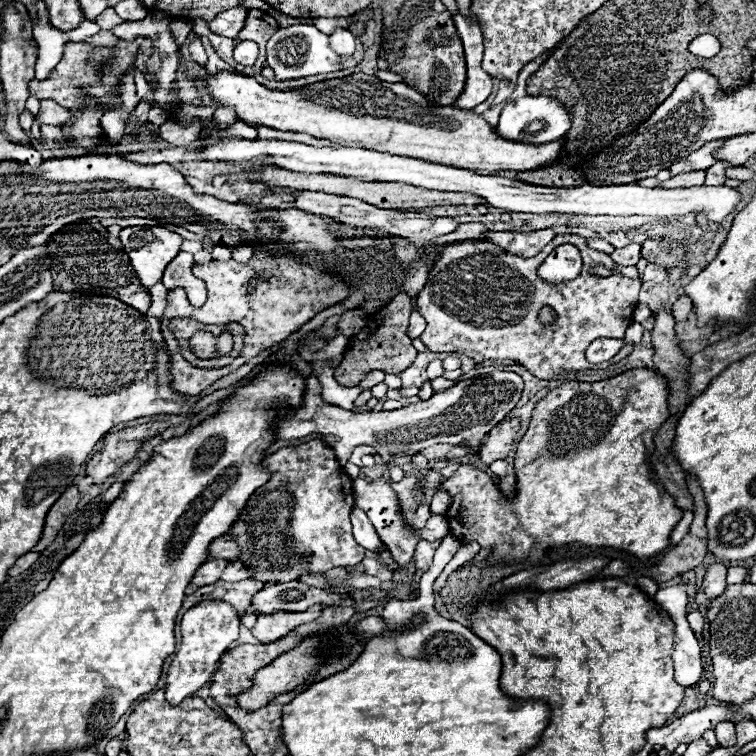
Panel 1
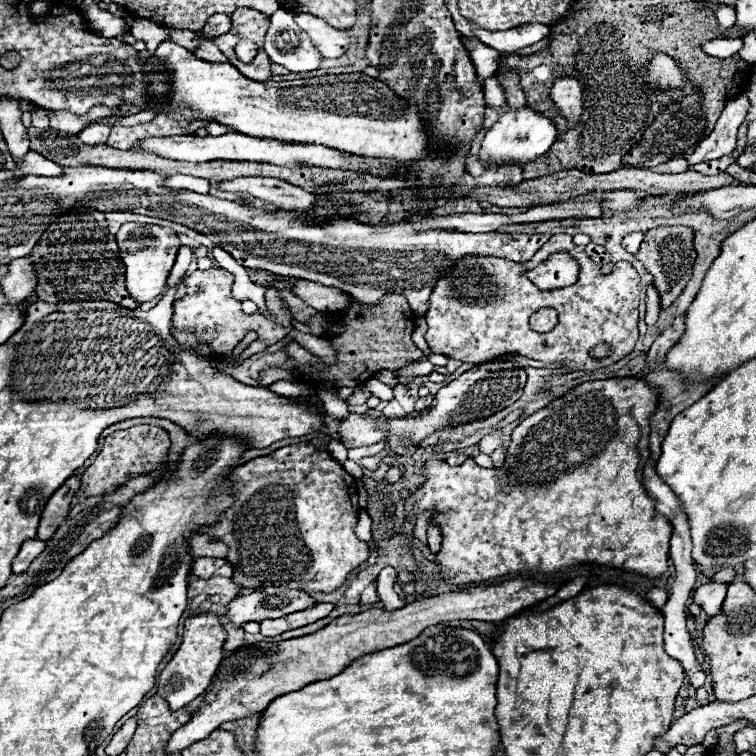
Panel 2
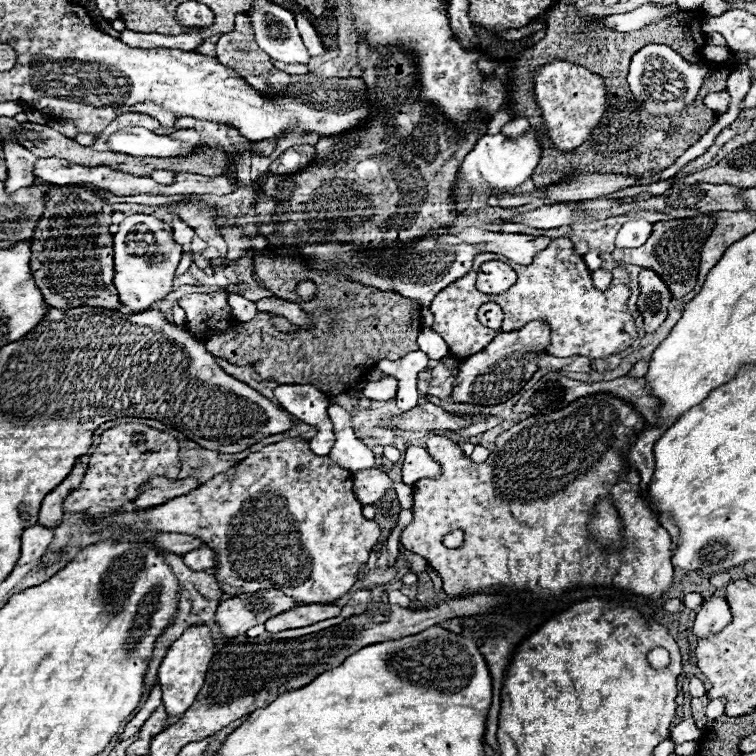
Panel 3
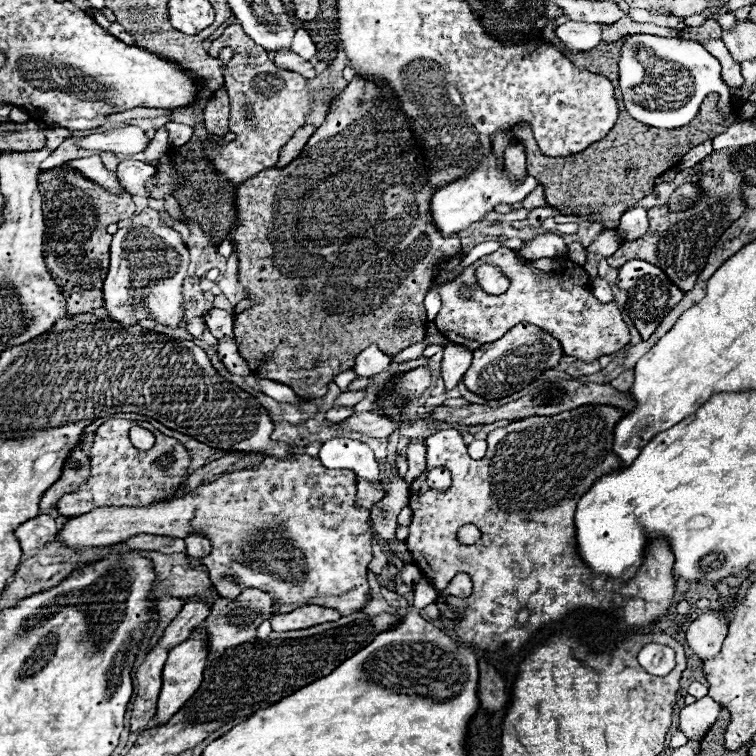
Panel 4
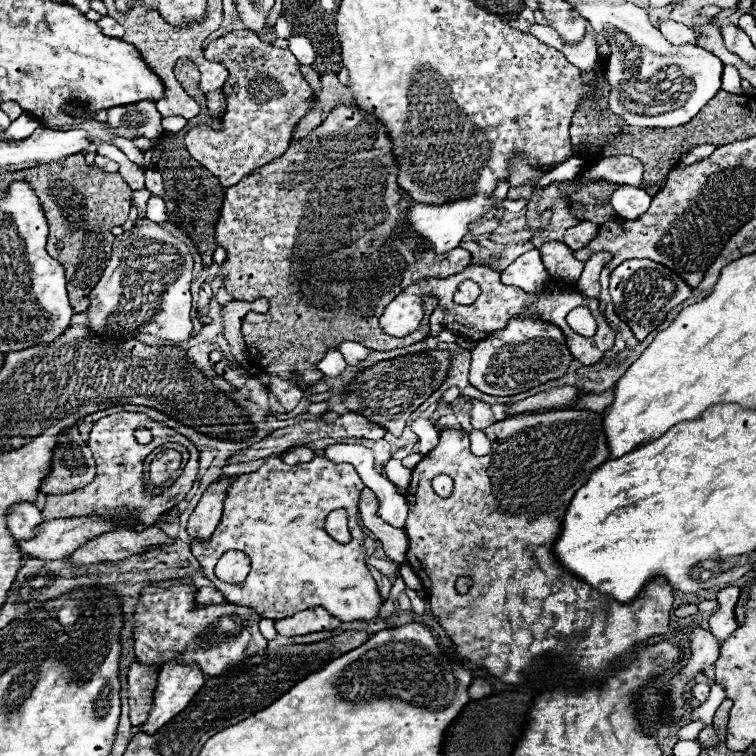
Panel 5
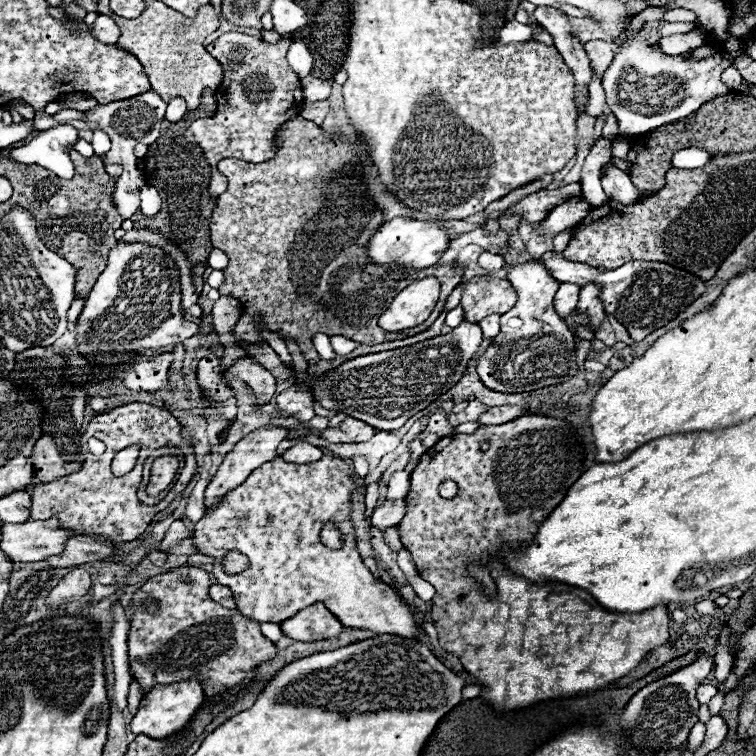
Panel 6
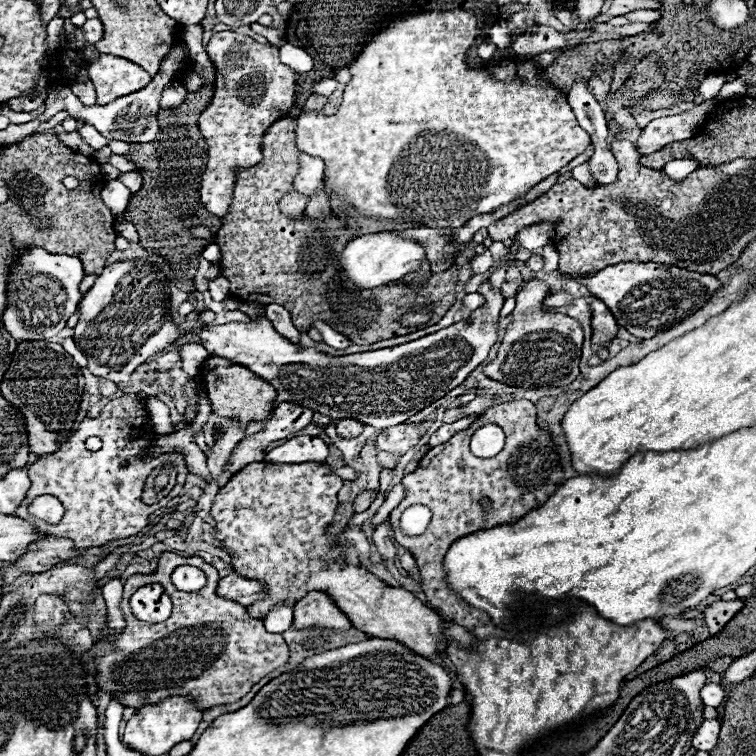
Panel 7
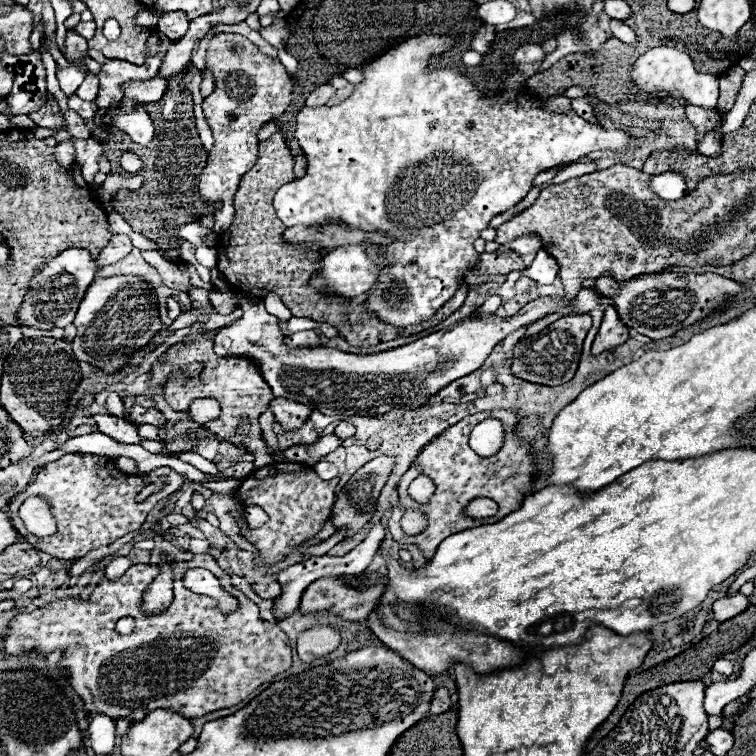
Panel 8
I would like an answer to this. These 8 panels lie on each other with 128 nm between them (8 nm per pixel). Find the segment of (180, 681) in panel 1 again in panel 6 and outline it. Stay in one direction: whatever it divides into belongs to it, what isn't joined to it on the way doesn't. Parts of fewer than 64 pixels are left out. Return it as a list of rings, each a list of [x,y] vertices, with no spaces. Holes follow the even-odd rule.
[[[196,680],[176,682],[176,684],[168,684],[168,686],[156,686],[148,694],[144,694],[138,712],[130,722],[130,730],[136,736],[146,734],[148,738],[168,738],[170,734],[176,734],[184,726],[188,726],[188,722],[192,720],[192,714],[200,708],[202,700],[204,700],[202,686]]]

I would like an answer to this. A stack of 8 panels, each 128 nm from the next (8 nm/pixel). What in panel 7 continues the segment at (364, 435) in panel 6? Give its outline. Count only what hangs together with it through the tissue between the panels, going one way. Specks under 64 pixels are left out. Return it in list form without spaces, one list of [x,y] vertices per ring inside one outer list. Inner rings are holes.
[[[352,418],[340,420],[336,424],[336,432],[340,438],[356,438],[358,434],[362,434],[362,428],[364,428],[364,424],[358,420],[352,420]]]

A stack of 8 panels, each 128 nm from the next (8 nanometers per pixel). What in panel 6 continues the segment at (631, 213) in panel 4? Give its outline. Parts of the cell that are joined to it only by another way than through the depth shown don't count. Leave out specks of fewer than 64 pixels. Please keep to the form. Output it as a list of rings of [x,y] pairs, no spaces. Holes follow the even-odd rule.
[[[608,162],[604,166],[604,174],[602,174],[602,186],[604,192],[608,194],[608,198],[614,198],[622,204],[632,204],[638,198],[642,198],[642,192],[630,182],[630,176],[622,170],[618,170],[612,162]]]

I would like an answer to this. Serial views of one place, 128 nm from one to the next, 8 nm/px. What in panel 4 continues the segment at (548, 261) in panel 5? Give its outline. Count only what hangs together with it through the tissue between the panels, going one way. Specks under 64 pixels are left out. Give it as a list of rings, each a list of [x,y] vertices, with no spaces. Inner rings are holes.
[[[538,234],[536,238],[528,240],[522,248],[520,248],[522,256],[526,260],[536,260],[536,258],[568,258],[568,248],[562,240],[562,236],[558,234]]]

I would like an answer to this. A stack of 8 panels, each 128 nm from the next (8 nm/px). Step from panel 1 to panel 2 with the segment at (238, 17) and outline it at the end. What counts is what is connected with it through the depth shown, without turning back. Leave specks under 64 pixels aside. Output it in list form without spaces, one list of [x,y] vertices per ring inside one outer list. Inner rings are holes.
[[[214,14],[214,16],[208,18],[206,26],[204,26],[200,32],[196,32],[196,42],[198,42],[198,44],[210,42],[212,38],[218,38],[220,34],[226,34],[230,28],[232,28],[232,26],[230,26],[230,18],[228,18],[228,16],[224,16],[224,14]]]

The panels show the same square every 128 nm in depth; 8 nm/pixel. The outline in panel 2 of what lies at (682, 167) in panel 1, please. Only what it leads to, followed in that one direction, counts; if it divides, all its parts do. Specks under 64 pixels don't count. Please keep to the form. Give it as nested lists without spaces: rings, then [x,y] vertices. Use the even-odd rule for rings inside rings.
[[[744,94],[734,100],[728,100],[722,116],[716,122],[716,128],[708,134],[708,138],[704,138],[698,144],[694,154],[686,156],[688,164],[692,166],[730,154],[736,148],[736,132],[740,124],[746,120],[748,110],[750,110],[750,100]]]

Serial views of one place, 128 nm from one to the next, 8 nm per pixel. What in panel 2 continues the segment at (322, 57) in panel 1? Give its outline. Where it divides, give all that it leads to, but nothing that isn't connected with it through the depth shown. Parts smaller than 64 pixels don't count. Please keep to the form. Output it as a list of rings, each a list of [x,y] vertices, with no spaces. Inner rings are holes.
[[[284,8],[270,16],[270,26],[264,36],[264,52],[274,64],[282,64],[290,72],[318,70],[322,60],[308,34],[304,34],[292,20],[292,12]]]

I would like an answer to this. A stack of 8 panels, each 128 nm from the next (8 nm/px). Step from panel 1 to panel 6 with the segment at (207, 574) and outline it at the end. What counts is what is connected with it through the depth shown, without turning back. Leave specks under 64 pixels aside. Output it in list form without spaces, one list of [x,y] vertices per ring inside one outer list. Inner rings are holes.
[[[264,426],[258,428],[254,432],[250,432],[248,436],[244,436],[224,458],[224,462],[218,466],[218,472],[214,474],[212,482],[206,488],[206,506],[212,506],[216,500],[220,500],[228,490],[240,486],[240,482],[244,482],[248,478],[248,474],[256,468],[260,468],[264,462],[270,462],[276,458],[276,446],[280,444],[280,440],[284,440],[288,434],[288,428],[282,426]]]

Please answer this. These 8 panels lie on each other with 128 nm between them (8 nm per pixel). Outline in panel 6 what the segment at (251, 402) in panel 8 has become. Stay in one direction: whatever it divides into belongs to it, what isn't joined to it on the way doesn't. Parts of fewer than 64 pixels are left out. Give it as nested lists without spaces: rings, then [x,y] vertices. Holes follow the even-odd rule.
[[[238,360],[234,366],[230,366],[224,372],[224,380],[226,380],[226,384],[230,384],[234,380],[246,382],[254,390],[254,396],[256,396],[254,408],[262,408],[276,394],[274,376],[264,366],[260,366],[252,360]]]

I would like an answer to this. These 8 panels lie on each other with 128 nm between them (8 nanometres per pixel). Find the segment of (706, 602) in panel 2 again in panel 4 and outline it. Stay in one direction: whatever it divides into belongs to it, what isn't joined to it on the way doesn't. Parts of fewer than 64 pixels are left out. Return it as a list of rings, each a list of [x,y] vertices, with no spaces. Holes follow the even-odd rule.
[[[716,610],[702,614],[690,624],[690,628],[686,630],[686,642],[700,660],[708,660],[720,652],[726,632],[728,626],[720,618],[720,612]]]

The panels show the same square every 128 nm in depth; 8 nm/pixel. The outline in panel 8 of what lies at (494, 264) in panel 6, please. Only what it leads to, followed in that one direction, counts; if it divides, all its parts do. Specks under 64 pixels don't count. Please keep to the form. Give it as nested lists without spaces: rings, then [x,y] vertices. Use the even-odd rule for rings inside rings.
[[[112,276],[94,280],[80,302],[74,326],[78,328],[78,334],[72,342],[74,356],[106,370],[108,374],[112,374],[116,368],[124,368],[130,354],[144,348],[150,338],[154,338],[164,328],[158,316],[154,292],[136,276]],[[582,288],[574,300],[568,298],[536,298],[528,302],[518,314],[508,318],[498,316],[478,316],[466,318],[458,324],[452,324],[440,332],[434,332],[422,340],[412,344],[380,352],[380,354],[348,354],[342,350],[334,350],[328,346],[320,348],[286,348],[282,344],[284,334],[278,326],[276,316],[264,310],[261,299],[241,297],[240,306],[246,307],[246,312],[234,324],[220,328],[214,336],[214,352],[220,356],[246,356],[252,358],[266,382],[272,386],[274,396],[290,398],[300,404],[308,404],[322,414],[358,414],[364,416],[366,410],[370,414],[382,414],[394,408],[418,408],[428,402],[438,390],[446,384],[462,378],[482,366],[492,348],[502,342],[514,330],[534,324],[536,320],[548,314],[588,314],[600,306],[604,296],[594,288]]]

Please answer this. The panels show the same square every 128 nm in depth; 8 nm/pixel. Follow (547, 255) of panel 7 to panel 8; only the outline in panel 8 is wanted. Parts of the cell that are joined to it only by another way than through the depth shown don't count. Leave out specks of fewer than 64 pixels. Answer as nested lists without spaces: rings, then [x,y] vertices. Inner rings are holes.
[[[540,250],[530,268],[526,268],[522,274],[536,280],[538,284],[552,284],[558,278],[558,262],[546,250]]]

